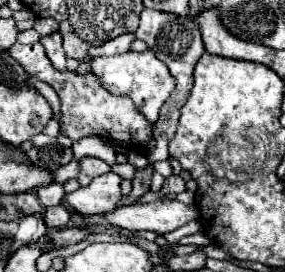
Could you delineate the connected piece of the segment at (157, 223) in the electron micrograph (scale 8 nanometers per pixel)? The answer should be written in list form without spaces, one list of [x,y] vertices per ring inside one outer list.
[[[178,200],[172,202],[150,202],[150,204],[130,204],[106,212],[104,218],[118,228],[128,232],[152,230],[158,234],[168,234],[190,220],[198,220],[200,212],[196,206],[186,206]]]

